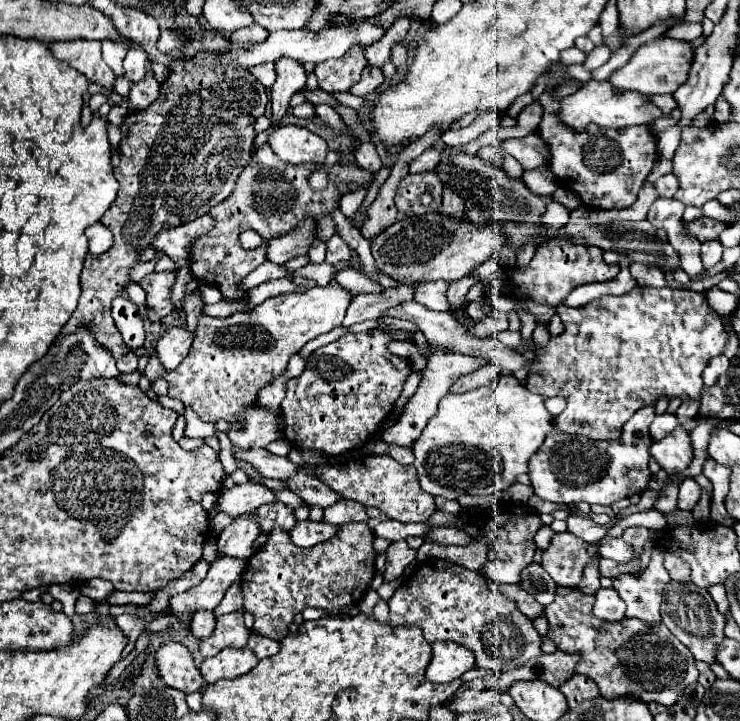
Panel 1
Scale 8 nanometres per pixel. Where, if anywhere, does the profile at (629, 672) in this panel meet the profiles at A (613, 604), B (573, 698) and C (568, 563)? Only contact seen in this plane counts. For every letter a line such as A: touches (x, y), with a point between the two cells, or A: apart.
A: touches (598, 617)
B: touches (591, 679)
C: touches (567, 586)

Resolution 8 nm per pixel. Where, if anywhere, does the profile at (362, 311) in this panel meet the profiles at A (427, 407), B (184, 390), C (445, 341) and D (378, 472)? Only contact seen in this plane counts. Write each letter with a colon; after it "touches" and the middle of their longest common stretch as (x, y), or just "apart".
A: apart
B: touches (346, 309)
C: touches (398, 305)
D: apart

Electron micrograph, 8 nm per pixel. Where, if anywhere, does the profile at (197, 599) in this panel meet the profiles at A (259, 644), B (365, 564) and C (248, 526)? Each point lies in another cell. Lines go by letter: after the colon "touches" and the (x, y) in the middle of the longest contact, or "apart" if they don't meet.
A: apart
B: touches (243, 570)
C: touches (234, 557)

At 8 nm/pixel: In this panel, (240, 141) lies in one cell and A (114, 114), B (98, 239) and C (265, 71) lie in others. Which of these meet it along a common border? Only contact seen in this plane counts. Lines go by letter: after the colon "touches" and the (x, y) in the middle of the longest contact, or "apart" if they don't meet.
A: touches (124, 119)
B: touches (112, 239)
C: touches (257, 78)

